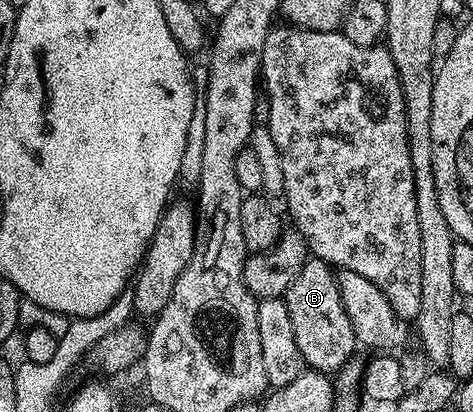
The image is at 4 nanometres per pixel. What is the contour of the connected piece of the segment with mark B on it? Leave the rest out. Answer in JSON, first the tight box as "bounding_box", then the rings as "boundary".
{"bounding_box":[282,258,358,374],"boundary":[[[310,258],[302,266],[298,278],[290,282],[282,298],[286,302],[286,310],[290,310],[290,322],[294,325],[298,350],[302,350],[302,358],[311,371],[335,374],[346,361],[353,359],[355,352],[352,351],[358,348],[356,335],[354,326],[350,326],[346,306],[342,306],[333,265],[327,264],[325,260]]]}

